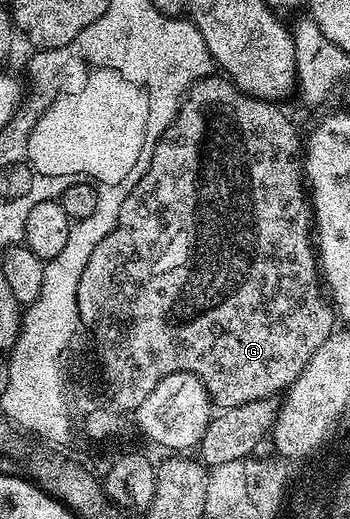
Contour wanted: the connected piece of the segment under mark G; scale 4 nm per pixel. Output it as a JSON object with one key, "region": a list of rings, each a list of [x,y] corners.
{"region":[[[209,76],[195,82],[181,101],[176,119],[164,129],[163,134],[156,139],[156,146],[150,150],[148,171],[125,196],[116,225],[108,230],[112,238],[100,246],[94,258],[94,262],[102,260],[102,268],[122,268],[122,288],[128,292],[126,308],[148,308],[148,374],[136,374],[136,403],[139,406],[163,378],[178,372],[198,376],[216,408],[229,410],[254,400],[279,395],[287,391],[302,368],[306,368],[310,356],[314,356],[314,352],[318,352],[318,348],[322,348],[322,344],[334,332],[333,307],[326,301],[325,291],[324,294],[320,291],[322,271],[314,249],[312,207],[306,197],[306,154],[302,149],[302,134],[279,110],[279,105],[245,94],[227,77],[216,77]]]}

